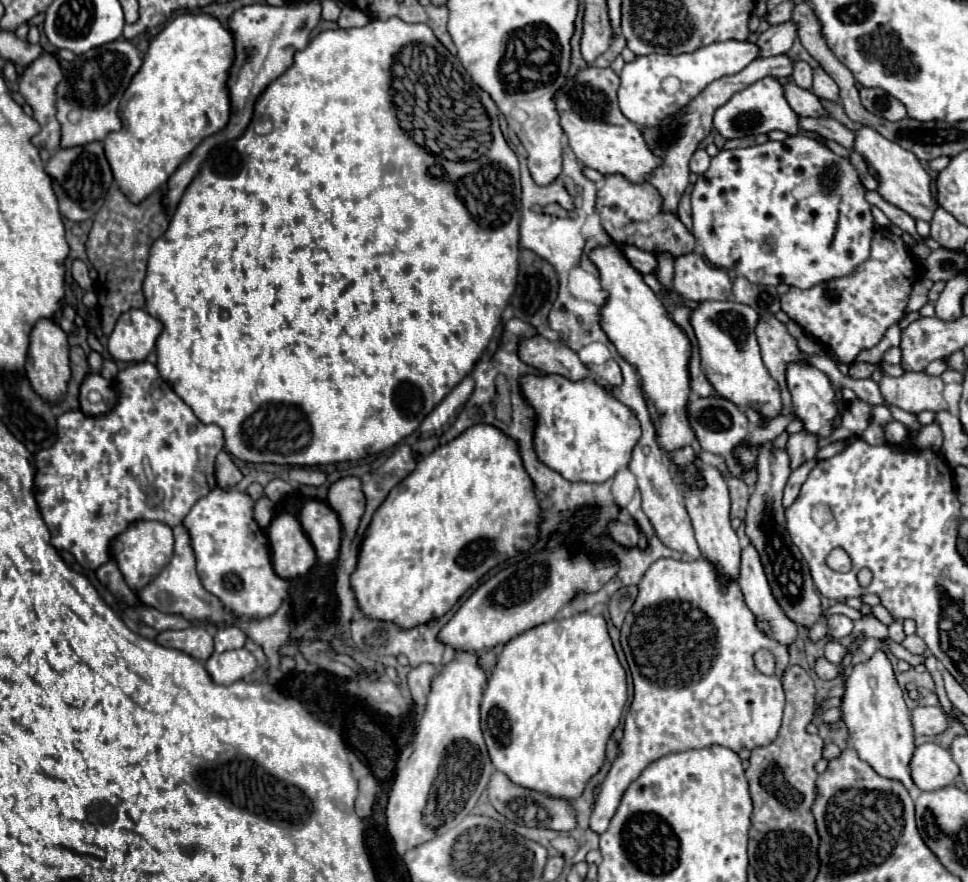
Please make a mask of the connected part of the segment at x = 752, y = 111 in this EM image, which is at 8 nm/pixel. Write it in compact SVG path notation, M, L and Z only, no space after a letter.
M764 77L764 79L756 81L754 85L746 87L744 91L738 91L726 105L722 105L714 115L714 127L726 139L768 133L774 129L784 131L788 135L798 135L798 131L800 131L798 119L800 117L790 109L788 101L786 101L784 85L776 77Z

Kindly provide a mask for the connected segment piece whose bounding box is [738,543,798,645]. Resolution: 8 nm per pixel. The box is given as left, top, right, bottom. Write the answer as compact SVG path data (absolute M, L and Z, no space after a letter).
M746 545L742 549L742 563L738 573L738 585L744 593L746 605L758 619L758 627L770 633L784 645L790 645L796 639L798 627L780 611L776 599L772 597L770 585L764 575L764 567L760 563L758 551L754 545Z

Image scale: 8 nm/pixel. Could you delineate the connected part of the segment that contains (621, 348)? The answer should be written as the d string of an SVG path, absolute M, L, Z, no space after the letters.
M608 243L590 253L590 259L600 269L602 287L608 291L608 301L600 309L602 329L608 339L616 345L618 353L630 361L638 377L642 379L642 389L646 399L650 399L658 413L658 431L656 441L666 451L666 455L680 467L684 467L684 479L690 485L702 485L702 479L692 465L696 459L696 449L692 447L694 431L686 421L686 399L690 393L688 387L688 357L690 357L690 341L676 327L676 323L668 317L668 309L660 301L660 297L642 281L640 273L630 267L630 263L622 255L622 247L616 243Z

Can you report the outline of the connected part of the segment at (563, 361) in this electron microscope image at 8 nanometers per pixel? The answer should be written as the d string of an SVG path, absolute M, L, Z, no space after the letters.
M538 333L518 341L518 357L540 373L558 373L574 381L588 375L588 369L570 347L560 341L550 341Z

